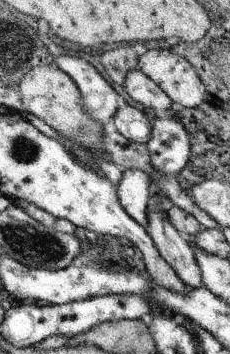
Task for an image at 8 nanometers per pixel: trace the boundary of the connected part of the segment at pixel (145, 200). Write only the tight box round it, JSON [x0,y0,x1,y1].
[114,168,151,228]

